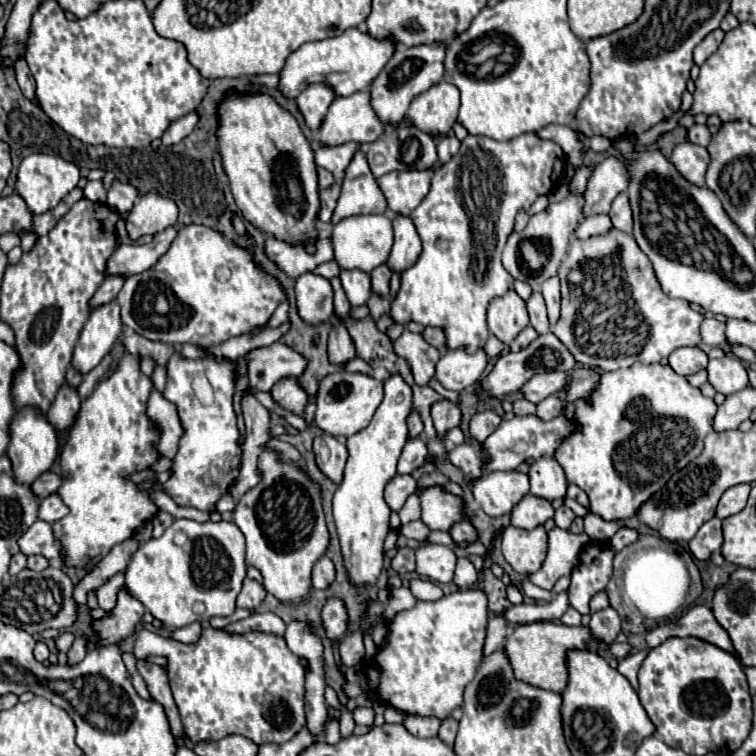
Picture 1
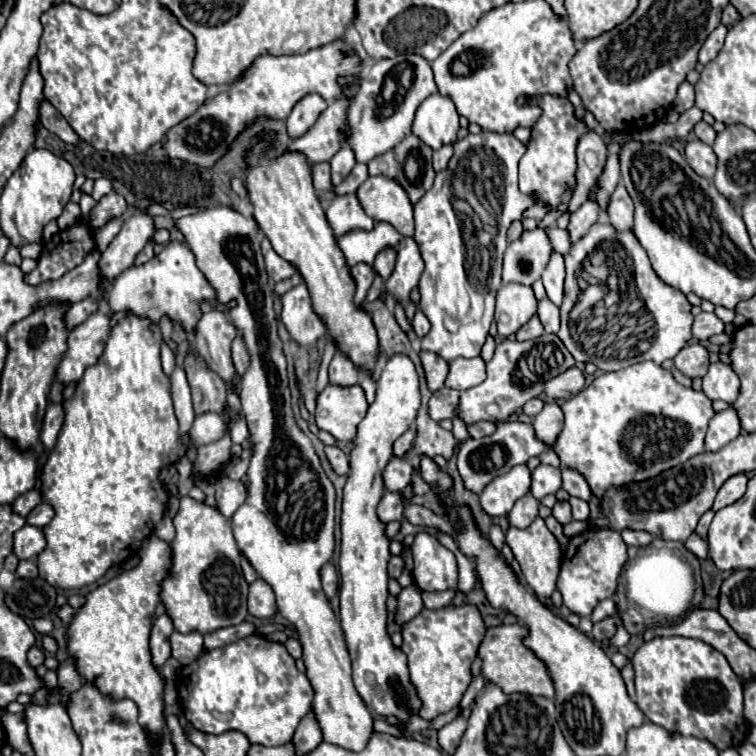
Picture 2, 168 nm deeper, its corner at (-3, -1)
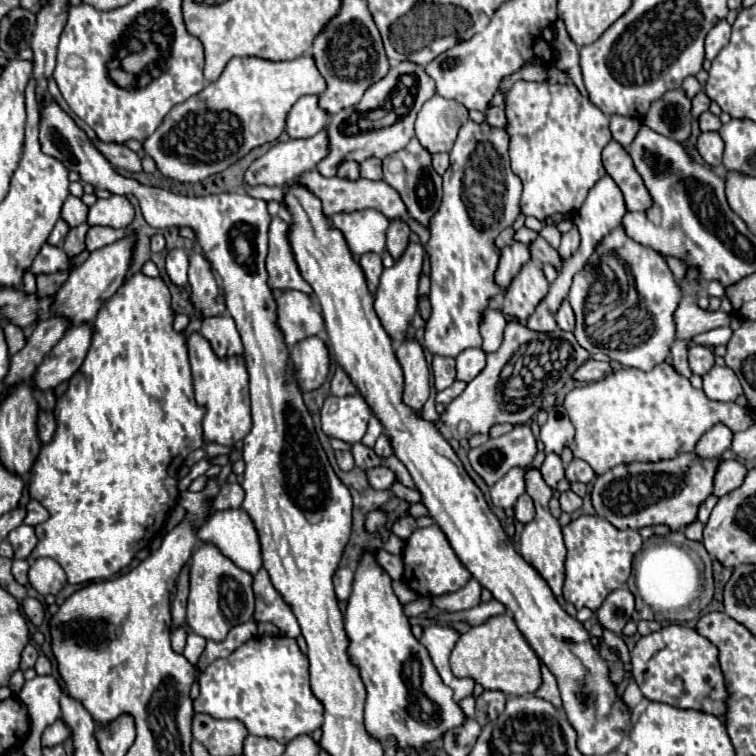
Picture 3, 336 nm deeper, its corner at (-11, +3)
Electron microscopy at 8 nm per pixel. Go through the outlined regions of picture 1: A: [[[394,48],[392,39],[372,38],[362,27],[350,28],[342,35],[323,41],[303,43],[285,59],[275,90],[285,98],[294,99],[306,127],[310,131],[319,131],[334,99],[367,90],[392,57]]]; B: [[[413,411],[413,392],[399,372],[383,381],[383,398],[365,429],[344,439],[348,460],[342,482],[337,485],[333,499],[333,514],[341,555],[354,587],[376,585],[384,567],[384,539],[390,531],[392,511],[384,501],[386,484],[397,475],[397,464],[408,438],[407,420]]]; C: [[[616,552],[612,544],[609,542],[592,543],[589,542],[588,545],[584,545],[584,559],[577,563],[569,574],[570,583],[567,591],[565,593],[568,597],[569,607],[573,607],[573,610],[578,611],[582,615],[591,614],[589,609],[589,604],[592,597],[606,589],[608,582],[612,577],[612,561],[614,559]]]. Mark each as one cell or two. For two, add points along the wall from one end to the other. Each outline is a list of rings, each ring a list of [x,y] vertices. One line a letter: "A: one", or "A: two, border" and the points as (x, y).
A: two, border (337, 96), (324, 82), (314, 82), (309, 84), (294, 99)
B: one
C: one

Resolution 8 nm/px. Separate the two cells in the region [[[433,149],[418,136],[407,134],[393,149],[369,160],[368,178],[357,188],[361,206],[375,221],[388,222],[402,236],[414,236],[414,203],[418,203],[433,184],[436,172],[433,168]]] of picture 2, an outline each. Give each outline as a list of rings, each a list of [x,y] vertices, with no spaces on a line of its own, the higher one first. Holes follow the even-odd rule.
[[[413,133],[407,134],[393,149],[369,160],[369,163],[366,164],[368,176],[389,176],[403,186],[411,203],[418,203],[418,200],[422,199],[427,190],[431,188],[436,175],[432,163],[433,152],[433,149],[423,143],[418,136]]]
[[[368,176],[356,190],[361,206],[375,221],[388,222],[402,236],[414,236],[414,203],[389,176]]]

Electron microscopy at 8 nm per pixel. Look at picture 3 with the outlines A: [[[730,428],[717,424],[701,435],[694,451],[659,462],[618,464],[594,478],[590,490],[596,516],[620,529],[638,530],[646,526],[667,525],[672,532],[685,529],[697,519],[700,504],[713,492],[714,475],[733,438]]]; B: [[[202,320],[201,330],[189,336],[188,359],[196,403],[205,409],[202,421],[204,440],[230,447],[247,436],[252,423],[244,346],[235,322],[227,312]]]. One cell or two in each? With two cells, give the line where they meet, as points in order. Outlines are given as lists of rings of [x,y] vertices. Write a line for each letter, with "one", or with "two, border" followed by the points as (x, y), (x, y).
A: two, border (694, 451), (700, 457), (716, 458), (718, 460)
B: two, border (200, 331), (199, 333), (207, 340), (217, 355), (221, 357), (234, 354), (243, 355)

